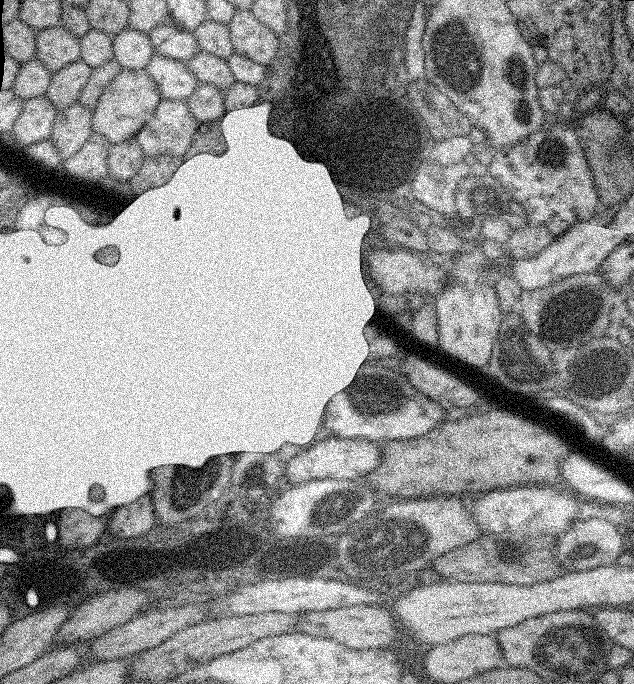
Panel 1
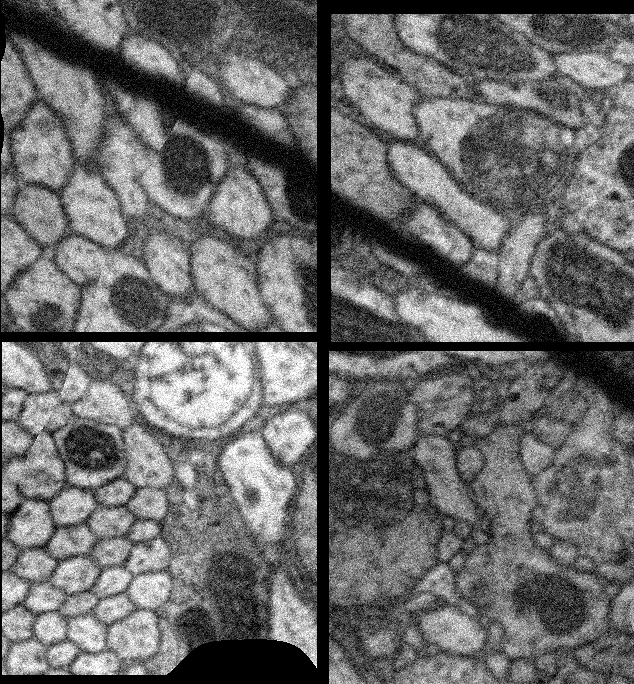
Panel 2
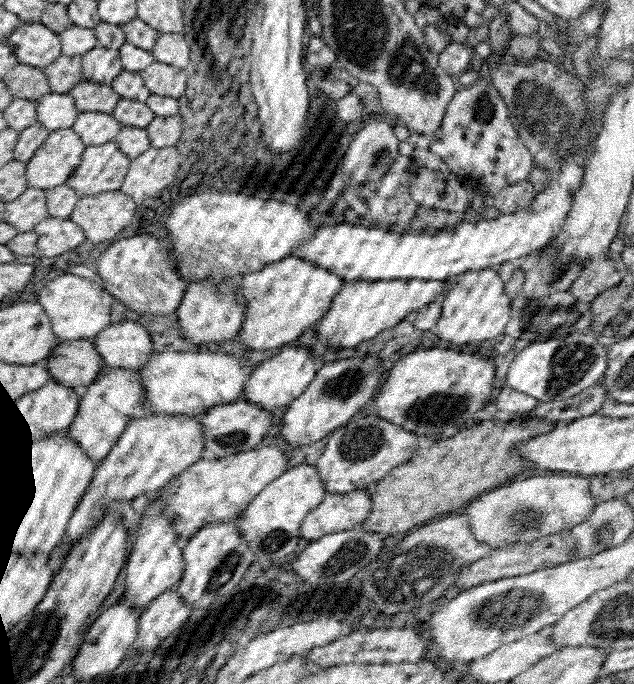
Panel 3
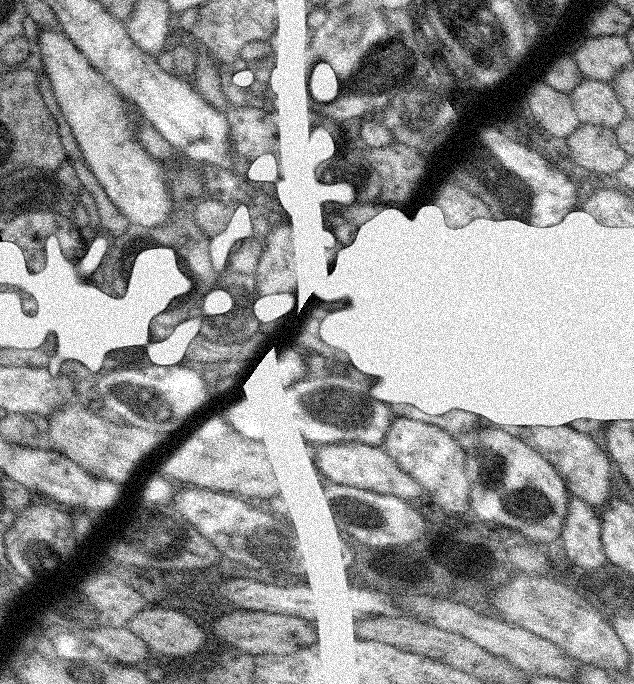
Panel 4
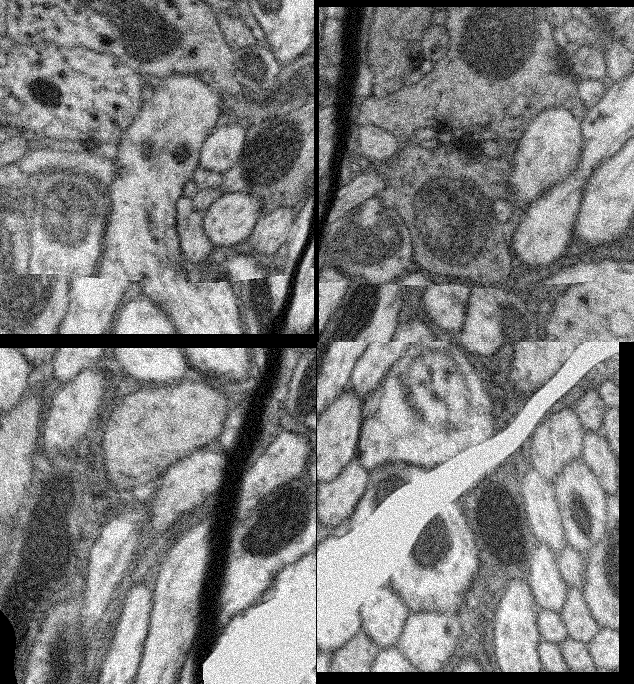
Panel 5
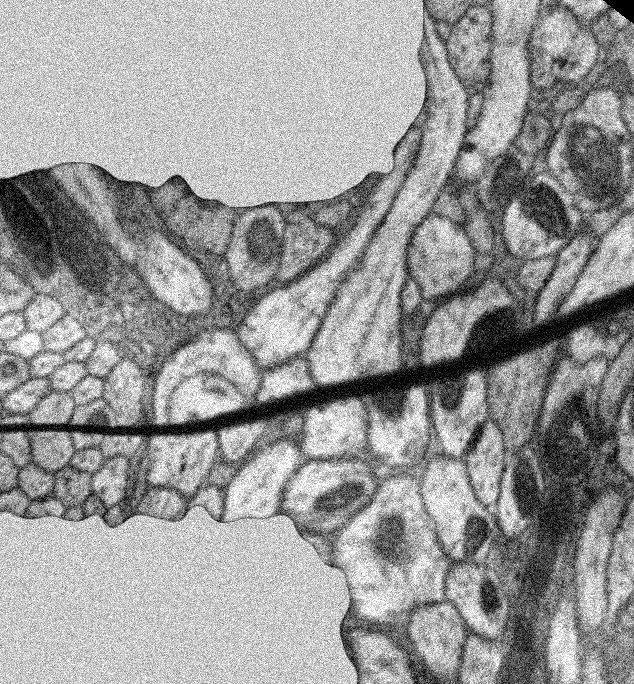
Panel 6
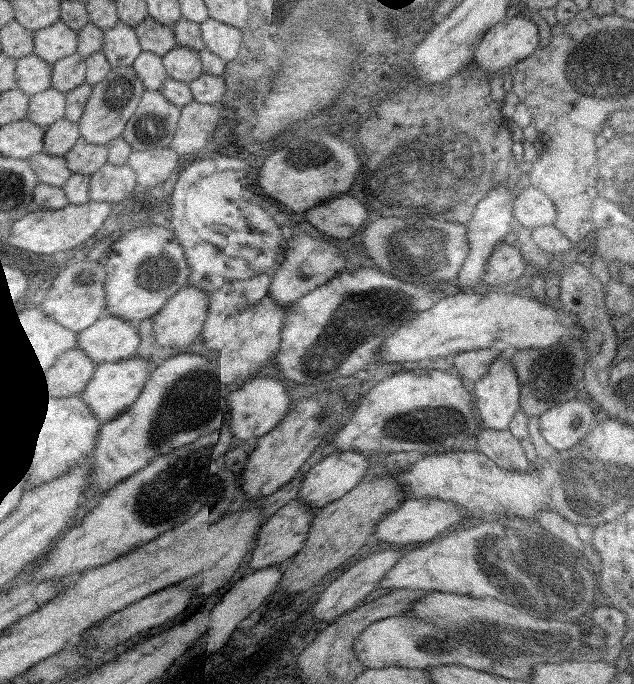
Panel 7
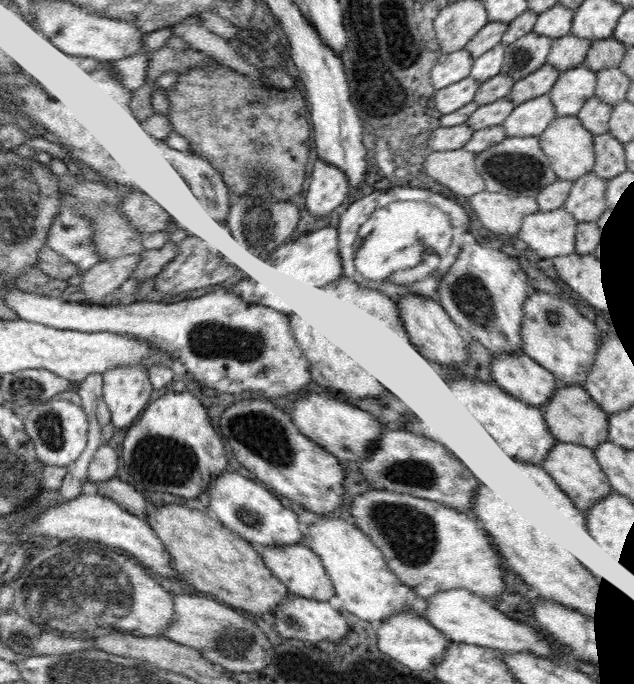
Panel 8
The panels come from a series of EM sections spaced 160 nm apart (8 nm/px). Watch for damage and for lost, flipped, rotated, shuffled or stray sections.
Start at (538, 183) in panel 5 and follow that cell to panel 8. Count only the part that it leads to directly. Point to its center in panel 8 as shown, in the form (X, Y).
(78, 34)

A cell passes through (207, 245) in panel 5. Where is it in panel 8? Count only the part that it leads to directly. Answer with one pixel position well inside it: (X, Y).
(104, 464)

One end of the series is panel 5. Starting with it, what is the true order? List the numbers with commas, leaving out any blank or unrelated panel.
5, 7, 2, 8, 6, 3, 1, 4

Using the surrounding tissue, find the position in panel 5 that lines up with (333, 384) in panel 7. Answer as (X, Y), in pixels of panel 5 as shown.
(294, 378)

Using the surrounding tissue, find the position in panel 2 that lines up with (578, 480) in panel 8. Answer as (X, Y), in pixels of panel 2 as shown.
(52, 162)

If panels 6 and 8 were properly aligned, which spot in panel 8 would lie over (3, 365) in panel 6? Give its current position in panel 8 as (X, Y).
(523, 50)

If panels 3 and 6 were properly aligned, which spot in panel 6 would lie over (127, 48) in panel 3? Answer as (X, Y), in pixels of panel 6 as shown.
(10, 346)

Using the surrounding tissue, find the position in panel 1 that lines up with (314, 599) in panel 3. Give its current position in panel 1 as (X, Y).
(265, 565)

